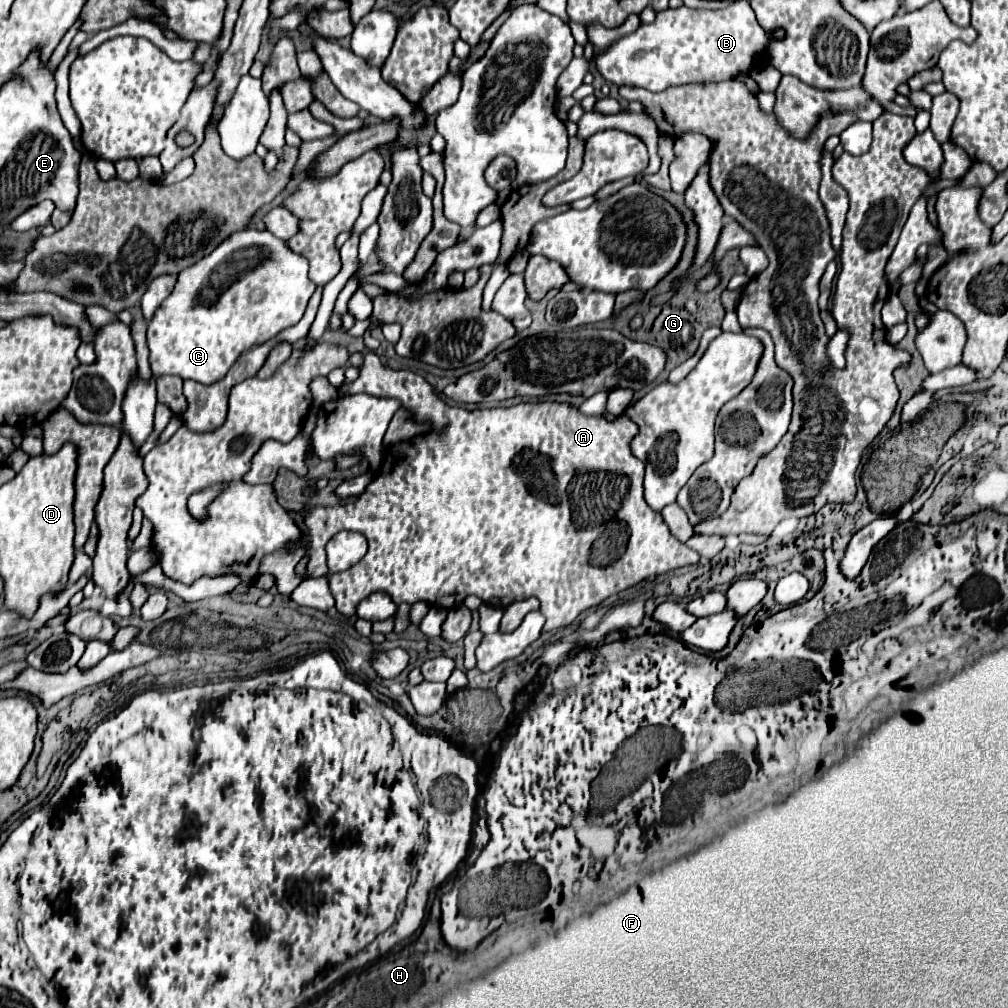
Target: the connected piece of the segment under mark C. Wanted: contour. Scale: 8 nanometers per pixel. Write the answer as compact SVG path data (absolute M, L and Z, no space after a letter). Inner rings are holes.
M238 230L232 238L220 242L208 258L202 258L196 266L188 266L188 270L178 274L172 294L156 310L152 322L148 322L148 348L154 378L180 376L202 384L218 382L244 350L250 350L254 344L264 344L280 330L294 326L302 318L314 290L316 284L308 278L308 260L302 254L288 250L288 244L268 234L268 230ZM254 290L262 290L264 296L252 300L250 294Z

